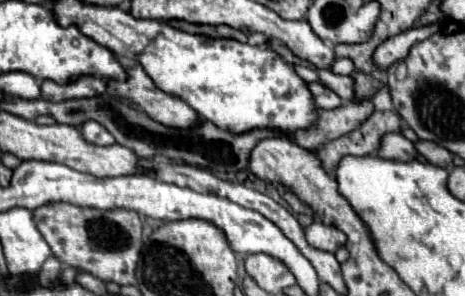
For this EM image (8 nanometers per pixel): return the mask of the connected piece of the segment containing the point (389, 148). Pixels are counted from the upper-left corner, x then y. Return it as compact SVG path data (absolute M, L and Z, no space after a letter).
M387 134L387 138L383 138L383 146L379 150L379 156L389 158L389 160L415 160L419 156L419 152L415 150L415 144L411 140L407 140L403 134Z

